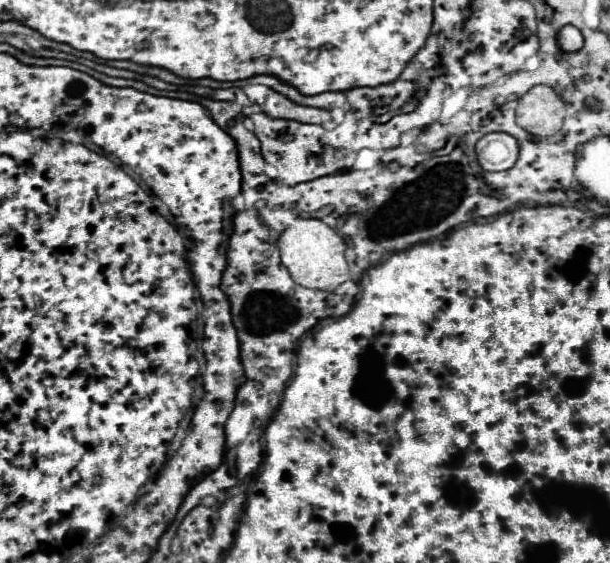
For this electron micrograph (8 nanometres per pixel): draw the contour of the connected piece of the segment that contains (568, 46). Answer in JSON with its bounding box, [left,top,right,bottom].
[557,26,583,54]

